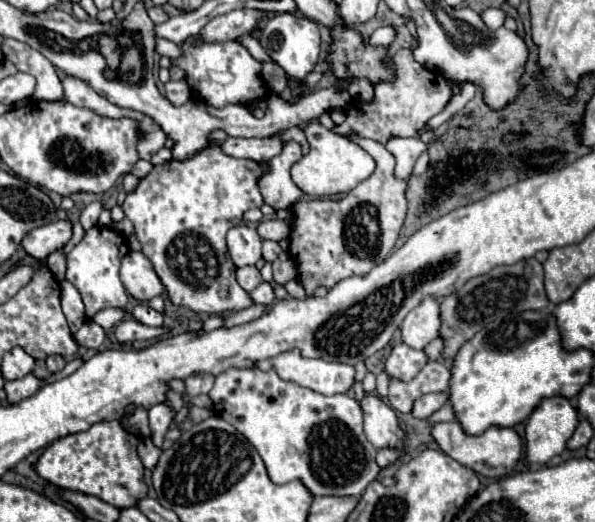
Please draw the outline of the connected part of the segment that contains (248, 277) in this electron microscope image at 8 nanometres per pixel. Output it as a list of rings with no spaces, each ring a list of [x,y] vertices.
[[[240,267],[236,269],[236,281],[244,291],[252,291],[262,283],[262,277],[256,267]]]

